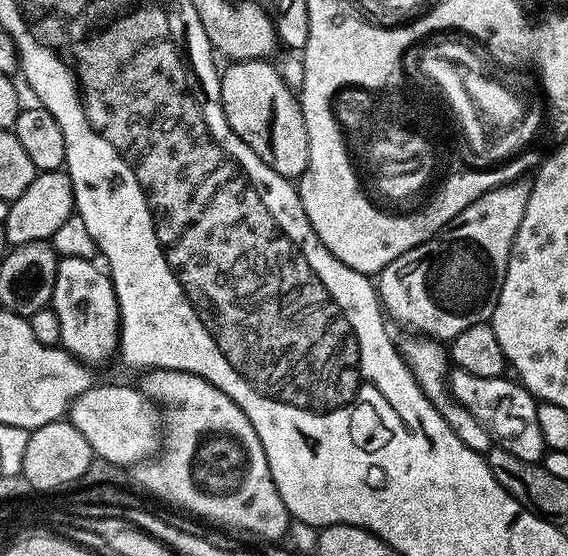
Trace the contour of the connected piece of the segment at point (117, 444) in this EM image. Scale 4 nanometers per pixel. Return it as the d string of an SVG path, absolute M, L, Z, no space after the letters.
M116 383L93 385L72 402L70 421L86 441L97 459L105 459L125 469L153 458L162 446L162 411L146 398L139 386L119 387Z

